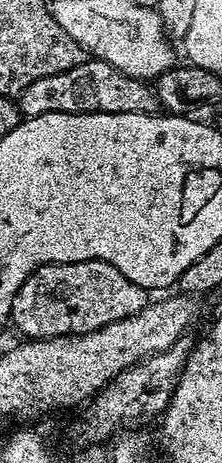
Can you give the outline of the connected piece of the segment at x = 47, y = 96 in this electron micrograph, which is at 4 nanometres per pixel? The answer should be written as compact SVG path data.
M90 57L75 68L51 76L43 76L22 90L19 95L21 113L34 118L47 112L67 111L72 114L97 114L99 112L153 112L159 103L154 87L148 81L132 78L102 58Z

